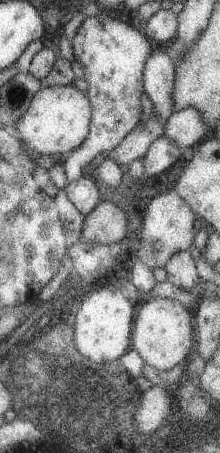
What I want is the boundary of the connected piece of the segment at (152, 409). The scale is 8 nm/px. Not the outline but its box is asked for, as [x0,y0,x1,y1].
[133,386,172,437]

